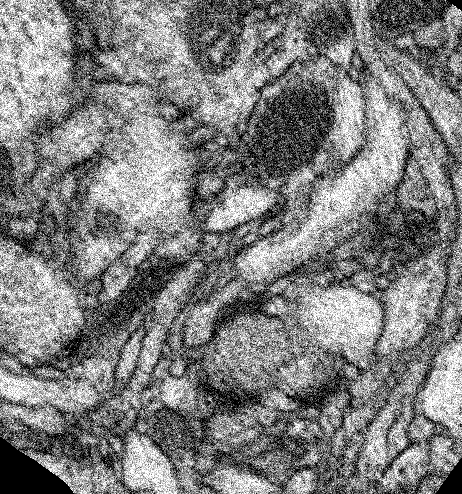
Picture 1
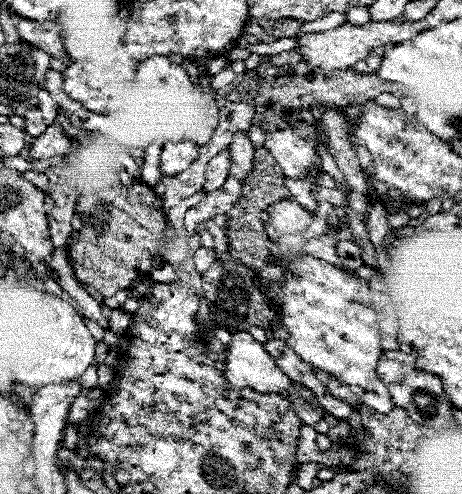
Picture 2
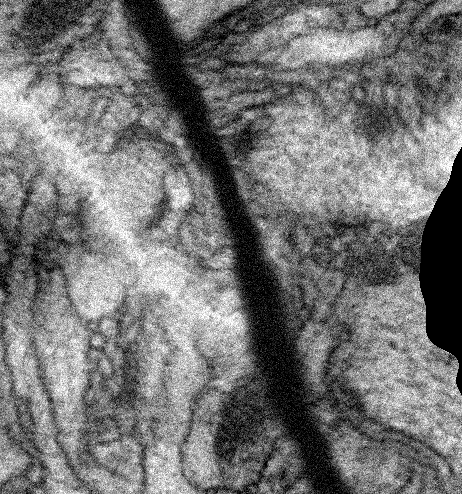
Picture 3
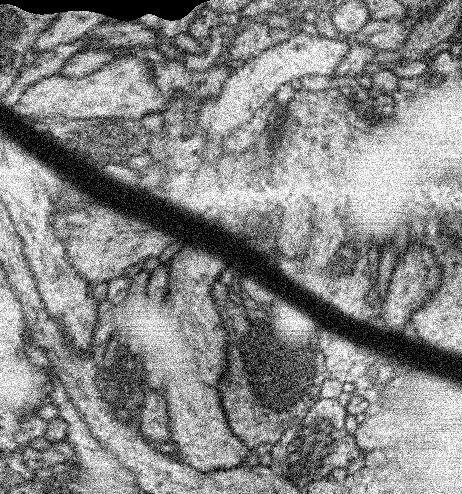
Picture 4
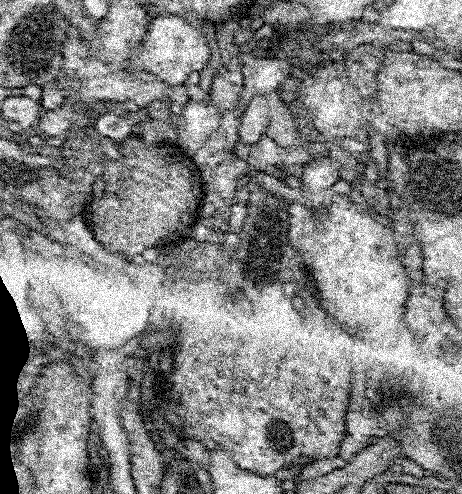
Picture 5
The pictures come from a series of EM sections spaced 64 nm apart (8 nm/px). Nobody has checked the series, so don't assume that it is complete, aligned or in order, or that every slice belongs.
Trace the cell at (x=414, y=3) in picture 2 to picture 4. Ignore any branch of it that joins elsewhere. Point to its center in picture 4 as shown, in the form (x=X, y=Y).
(x=351, y=17)

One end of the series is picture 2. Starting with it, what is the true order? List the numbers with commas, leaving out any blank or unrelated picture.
2, 5, 3, 1, 4

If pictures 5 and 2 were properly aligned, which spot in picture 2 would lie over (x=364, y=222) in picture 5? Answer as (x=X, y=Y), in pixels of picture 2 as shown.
(x=337, y=275)

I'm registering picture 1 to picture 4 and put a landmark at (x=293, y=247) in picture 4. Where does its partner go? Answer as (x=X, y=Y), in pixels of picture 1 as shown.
(x=126, y=265)

